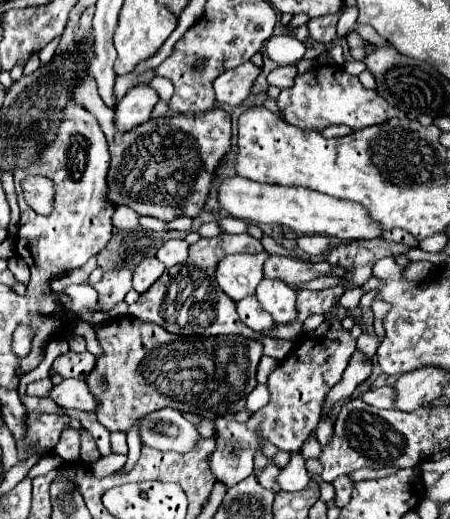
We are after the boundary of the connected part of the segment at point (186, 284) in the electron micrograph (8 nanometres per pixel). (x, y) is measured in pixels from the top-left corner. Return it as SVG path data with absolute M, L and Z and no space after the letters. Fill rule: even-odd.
M200 238L196 244L190 246L188 262L178 264L172 268L166 268L160 282L152 286L152 290L146 290L140 294L138 302L130 306L130 316L142 320L142 322L154 322L162 326L166 332L180 334L180 336L244 336L244 338L254 338L264 346L264 356L270 356L278 362L282 362L294 348L290 340L282 338L264 338L258 334L252 334L248 330L238 314L236 314L236 304L232 298L228 298L218 282L216 282L216 266L218 262L226 256L222 248L222 238Z

